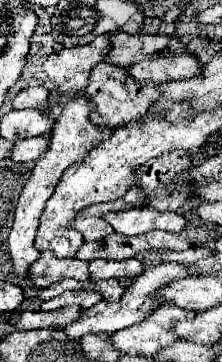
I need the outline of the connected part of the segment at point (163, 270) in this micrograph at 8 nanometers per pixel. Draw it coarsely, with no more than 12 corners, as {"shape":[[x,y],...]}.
{"shape":[[175,263],[149,267],[117,303],[99,301],[59,327],[71,339],[111,335],[161,305],[163,285],[187,277]]}

